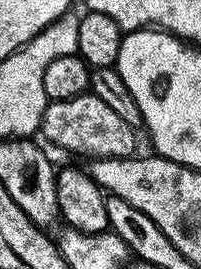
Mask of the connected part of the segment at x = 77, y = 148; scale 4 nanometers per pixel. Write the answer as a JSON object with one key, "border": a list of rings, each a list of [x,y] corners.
{"border":[[[78,95],[69,101],[50,101],[41,117],[39,131],[55,147],[72,151],[75,155],[87,155],[92,159],[130,159],[136,154],[137,133],[101,97]]]}

